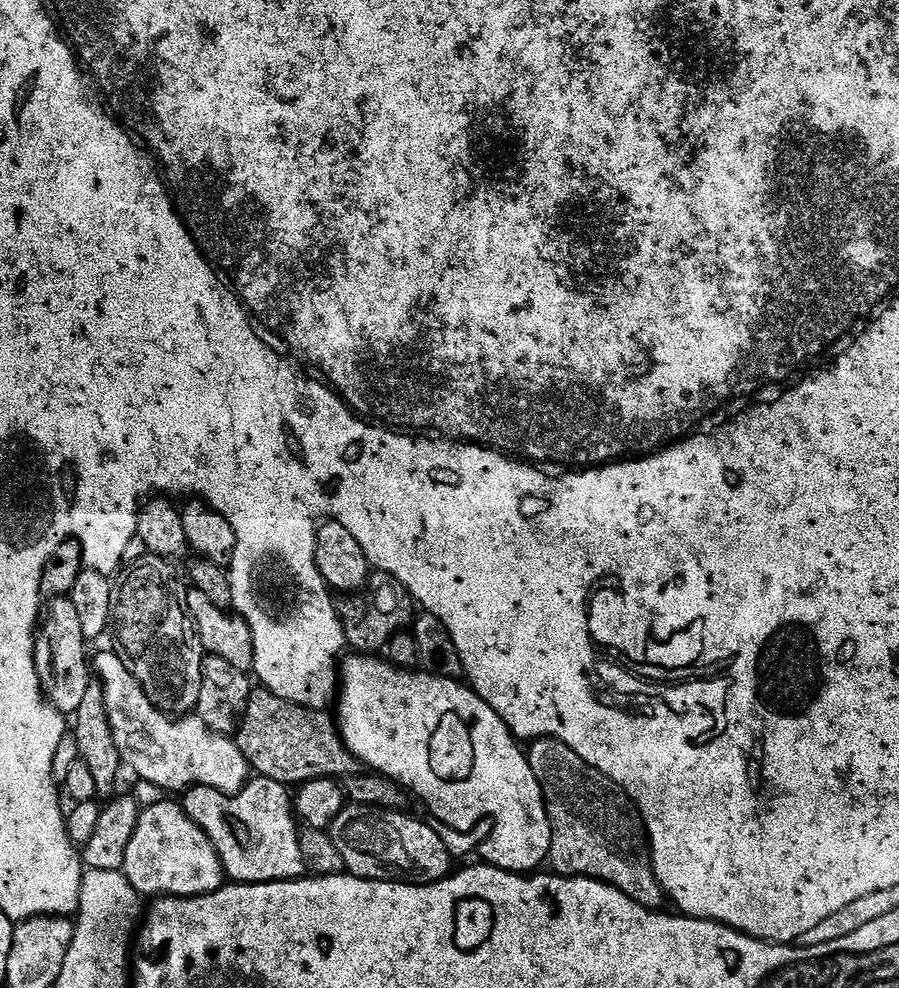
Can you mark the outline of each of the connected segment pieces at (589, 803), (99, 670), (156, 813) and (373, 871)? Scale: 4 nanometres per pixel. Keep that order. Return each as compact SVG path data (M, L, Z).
M552 736L531 741L526 755L534 778L538 778L544 791L552 827L548 851L551 871L558 876L589 876L591 880L601 880L622 890L622 894L634 898L644 908L663 909L666 893L652 869L648 827L624 789Z
M119 651L95 653L94 672L104 687L106 710L109 714L110 726L113 728L114 740L118 750L123 753L123 763L137 772L139 779L153 783L165 790L180 788L187 790L198 784L205 784L219 792L240 792L250 779L250 765L245 758L239 743L231 735L216 732L195 714L184 714L173 718L169 713L160 711L152 704L143 686L130 674L124 657Z
M165 798L157 805L145 807L140 813L138 826L130 846L126 848L126 858L122 869L124 876L144 898L163 898L165 896L205 896L224 887L226 877L220 855L214 850L210 838L184 812L179 803Z
M373 808L359 813L338 835L338 845L347 871L364 880L395 880L409 884L432 884L435 880L444 880L453 871L454 857L446 850L446 842L438 838L435 827L415 820L404 810L391 808Z

